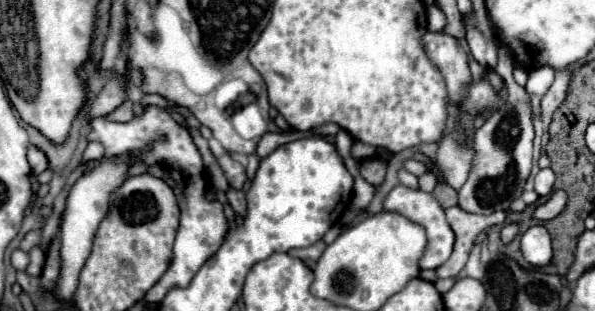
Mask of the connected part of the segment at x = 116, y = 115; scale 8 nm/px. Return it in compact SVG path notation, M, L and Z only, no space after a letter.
M127 101L125 105L119 105L115 111L105 115L105 119L111 119L111 121L129 121L131 117L133 117L131 115L131 101Z

